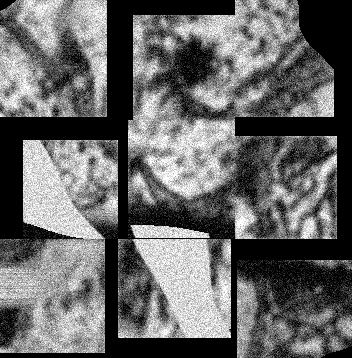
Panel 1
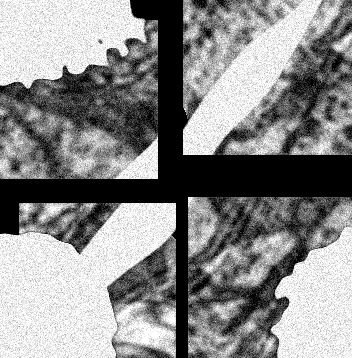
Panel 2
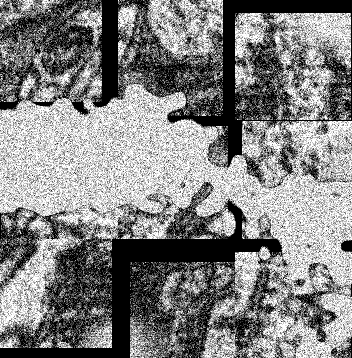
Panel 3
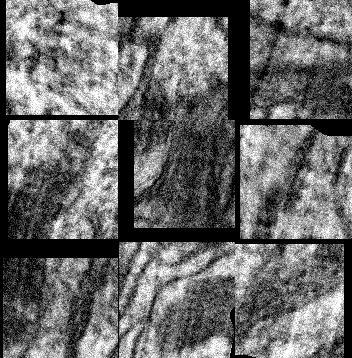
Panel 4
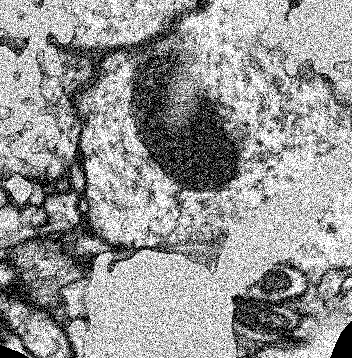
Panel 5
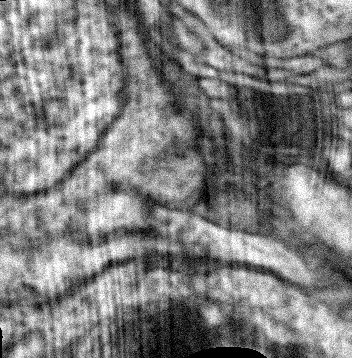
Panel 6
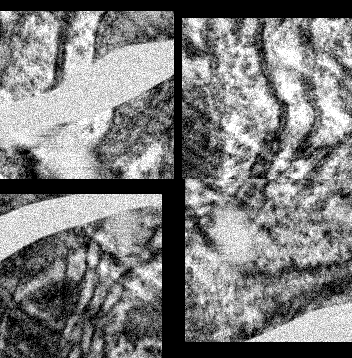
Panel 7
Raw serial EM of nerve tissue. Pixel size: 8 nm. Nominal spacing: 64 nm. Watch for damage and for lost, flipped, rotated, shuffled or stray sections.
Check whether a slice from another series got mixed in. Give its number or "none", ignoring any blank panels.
5

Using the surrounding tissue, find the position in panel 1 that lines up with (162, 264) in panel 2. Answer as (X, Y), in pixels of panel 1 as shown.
(300, 306)

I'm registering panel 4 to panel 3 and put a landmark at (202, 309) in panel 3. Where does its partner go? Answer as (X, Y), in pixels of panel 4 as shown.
(85, 292)

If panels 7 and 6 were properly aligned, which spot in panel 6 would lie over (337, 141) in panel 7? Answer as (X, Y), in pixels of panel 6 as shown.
(145, 200)

